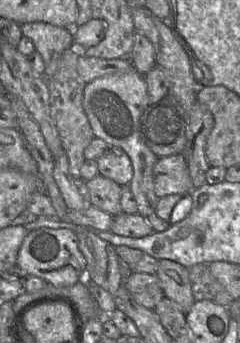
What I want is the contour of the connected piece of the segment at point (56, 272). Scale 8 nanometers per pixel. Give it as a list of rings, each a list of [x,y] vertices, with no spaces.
[[[42,227],[29,231],[24,238],[16,264],[25,272],[54,286],[72,286],[85,278],[87,261],[79,248],[79,237],[74,230]]]

